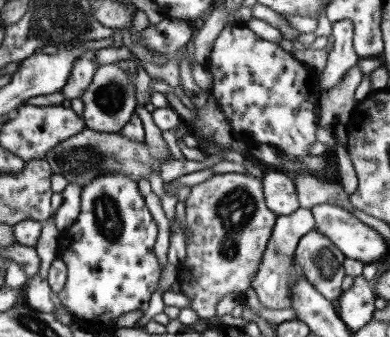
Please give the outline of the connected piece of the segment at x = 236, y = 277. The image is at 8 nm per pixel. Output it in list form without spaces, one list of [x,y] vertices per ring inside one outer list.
[[[235,172],[214,174],[211,179],[192,185],[184,206],[185,225],[189,231],[189,238],[185,244],[185,257],[177,268],[176,281],[180,293],[189,301],[188,308],[197,315],[198,319],[207,320],[215,316],[216,303],[222,297],[231,293],[236,295],[244,293],[249,289],[276,215],[264,204],[261,180],[251,175]]]

